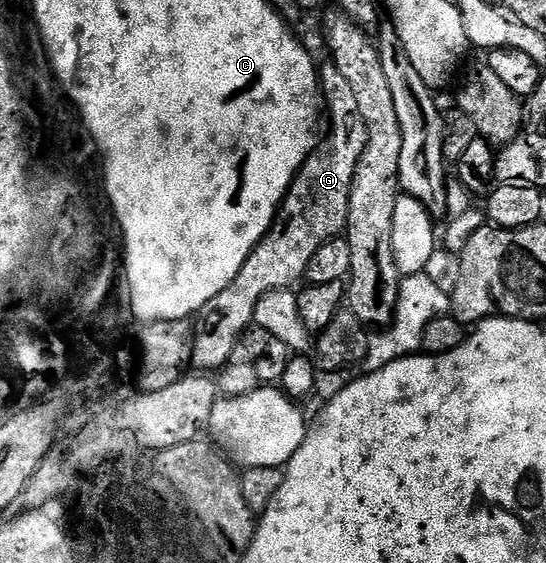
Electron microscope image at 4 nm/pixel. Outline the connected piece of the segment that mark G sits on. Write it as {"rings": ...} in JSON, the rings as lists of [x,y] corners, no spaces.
{"rings":[[[332,62],[322,63],[319,68],[319,79],[321,82],[321,95],[323,97],[323,108],[327,113],[327,124],[329,120],[329,133],[324,133],[323,139],[310,152],[309,157],[303,162],[303,166],[297,172],[297,177],[291,182],[291,186],[281,199],[281,205],[273,215],[273,221],[265,237],[251,250],[247,262],[239,270],[239,274],[227,287],[219,290],[211,302],[207,302],[201,308],[200,319],[205,319],[205,329],[196,333],[191,345],[191,364],[193,362],[197,370],[204,370],[213,374],[222,368],[231,357],[237,344],[242,343],[243,337],[250,331],[253,324],[253,315],[257,300],[263,298],[276,288],[294,287],[293,283],[304,277],[307,270],[307,262],[328,240],[336,240],[342,235],[347,226],[347,210],[349,209],[349,198],[351,196],[351,178],[355,178],[355,166],[359,160],[359,154],[365,145],[365,123],[359,114],[359,105],[355,94],[351,91],[351,85],[347,78],[339,74],[339,70]]]}

